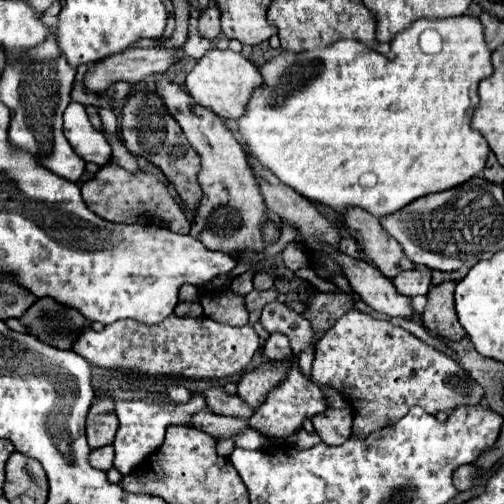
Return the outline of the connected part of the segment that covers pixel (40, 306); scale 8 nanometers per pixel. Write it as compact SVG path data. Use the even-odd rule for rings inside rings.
M39 298L21 316L21 322L27 326L29 334L65 350L73 346L81 330L87 326L87 320L75 308L67 308L53 298Z

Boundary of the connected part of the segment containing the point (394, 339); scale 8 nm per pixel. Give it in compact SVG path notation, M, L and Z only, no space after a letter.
M357 310L343 314L333 324L333 328L329 328L325 336L317 342L315 360L313 360L313 380L323 386L331 386L339 390L351 400L353 436L367 436L369 432L395 424L413 406L421 406L435 416L437 412L449 412L449 410L453 412L453 408L457 406L477 406L483 400L483 388L471 378L469 372L467 372L467 386L465 386L465 368L457 364L453 358L425 344L411 332L393 326L387 320L377 320L371 314L357 312Z

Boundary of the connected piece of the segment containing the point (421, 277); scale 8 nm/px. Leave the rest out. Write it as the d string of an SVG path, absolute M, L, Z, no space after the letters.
M405 270L393 278L393 284L405 296L425 296L431 288L431 270Z

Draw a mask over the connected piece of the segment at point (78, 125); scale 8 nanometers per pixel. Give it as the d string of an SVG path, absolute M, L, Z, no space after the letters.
M69 104L65 110L65 136L71 148L85 160L107 164L111 160L111 146L103 132L95 130L87 118L83 104Z

